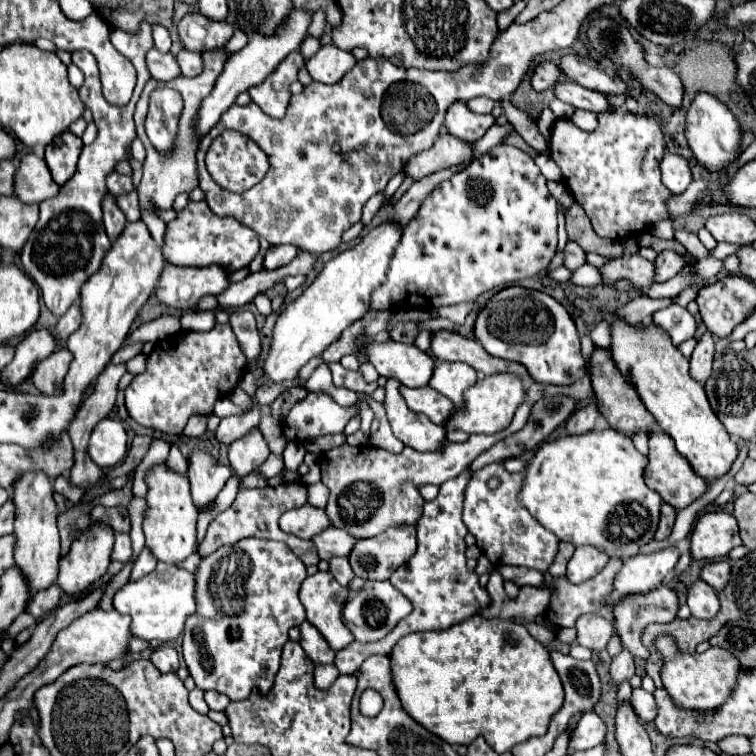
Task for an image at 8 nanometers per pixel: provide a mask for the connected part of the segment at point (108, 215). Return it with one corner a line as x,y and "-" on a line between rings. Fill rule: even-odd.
106,193
106,195
104,195
102,211
104,211
104,227
106,227
106,233
108,233
110,239
114,239
114,237
120,235
120,231
124,229
126,217
124,217
124,213
120,211
120,207
118,207
118,203
116,203
116,197
114,197
112,193

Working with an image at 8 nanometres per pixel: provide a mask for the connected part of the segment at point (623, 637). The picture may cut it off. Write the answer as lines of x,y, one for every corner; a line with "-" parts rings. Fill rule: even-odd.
658,585
656,591
652,593
634,593
632,597
624,597
624,601
620,601
620,605
616,605
616,609
612,609
614,615
614,627
618,631
618,637
622,641
622,647
628,649
634,657
648,657
648,649
644,649
642,641
640,641
640,633
648,623
670,623
678,613
678,595
666,587
666,585

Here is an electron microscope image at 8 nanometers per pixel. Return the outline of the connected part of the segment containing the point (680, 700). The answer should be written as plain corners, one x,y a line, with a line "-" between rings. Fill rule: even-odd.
658,635
654,639
656,651
662,655
660,677
664,689
670,693
672,701
682,709
716,709
736,689
738,675
742,673
740,661
724,647
710,647
706,653
680,653
676,641
670,635

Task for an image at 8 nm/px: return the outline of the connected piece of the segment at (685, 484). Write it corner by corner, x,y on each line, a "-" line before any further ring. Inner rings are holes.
656,431
656,433
650,433
648,439
650,439
650,455
648,455
648,467
644,471
646,485
652,487
654,491
658,491
660,497
674,509
684,509
692,501
702,497
706,493
706,481
702,477
696,477
696,473
692,473
692,467
688,465
688,461
684,461
684,457
680,457
680,453
676,453
676,447
672,445
672,437
668,437
662,431

